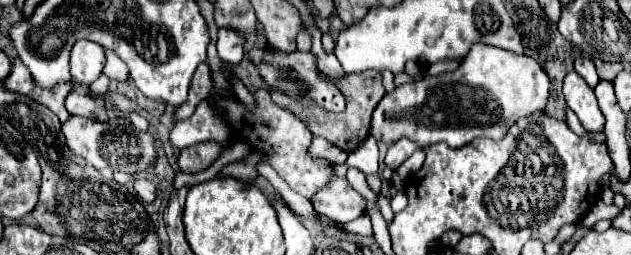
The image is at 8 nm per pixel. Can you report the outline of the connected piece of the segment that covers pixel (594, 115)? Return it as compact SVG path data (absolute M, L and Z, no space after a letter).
M575 71L567 73L565 83L563 83L563 95L567 105L575 111L575 115L579 117L581 125L587 131L603 131L605 123L603 123L603 113L599 111L597 99L593 89L583 81L583 77Z

